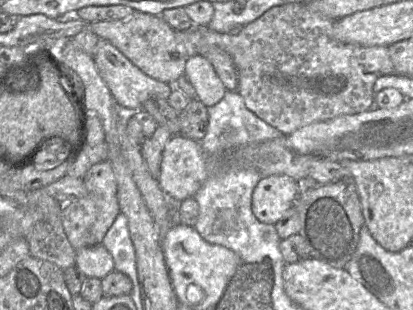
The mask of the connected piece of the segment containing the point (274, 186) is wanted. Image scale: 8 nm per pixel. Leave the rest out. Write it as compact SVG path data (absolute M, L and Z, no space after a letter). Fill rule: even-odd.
M287 175L262 177L252 193L252 212L265 224L275 224L294 205L300 182Z

